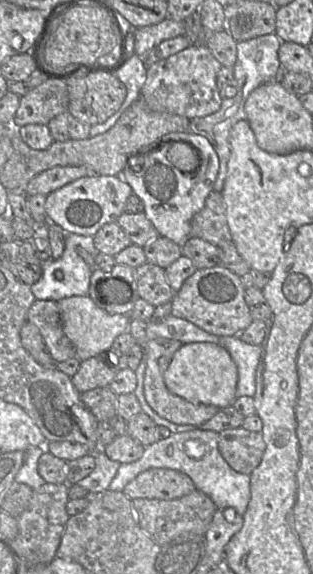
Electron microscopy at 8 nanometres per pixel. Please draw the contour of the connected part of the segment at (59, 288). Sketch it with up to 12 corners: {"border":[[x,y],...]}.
{"border":[[65,230],[66,248],[30,286],[37,300],[88,296],[93,272],[77,253],[93,236]]}

